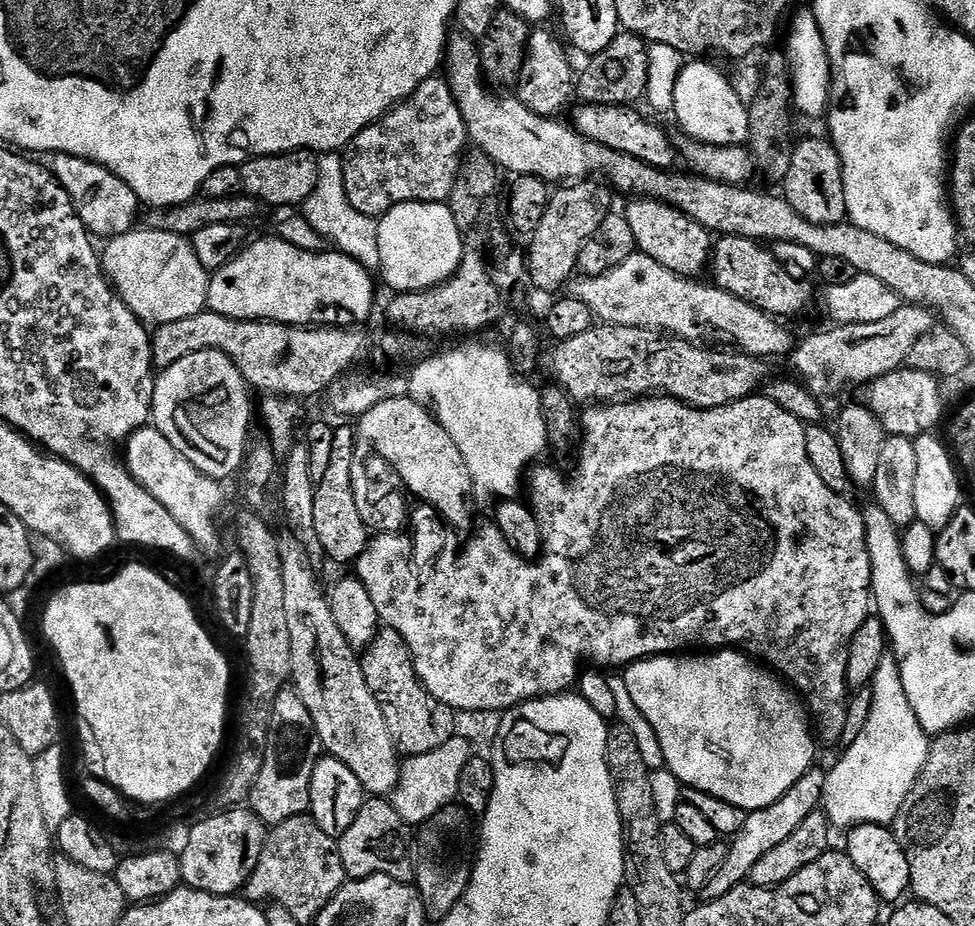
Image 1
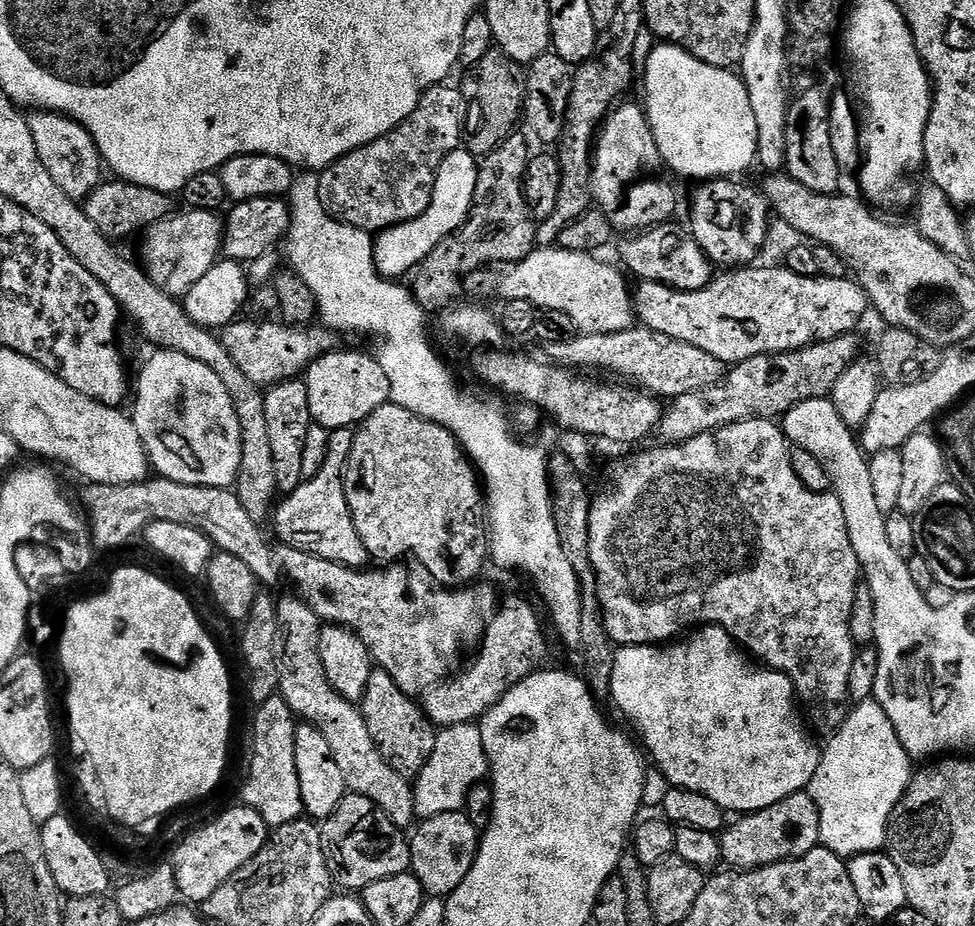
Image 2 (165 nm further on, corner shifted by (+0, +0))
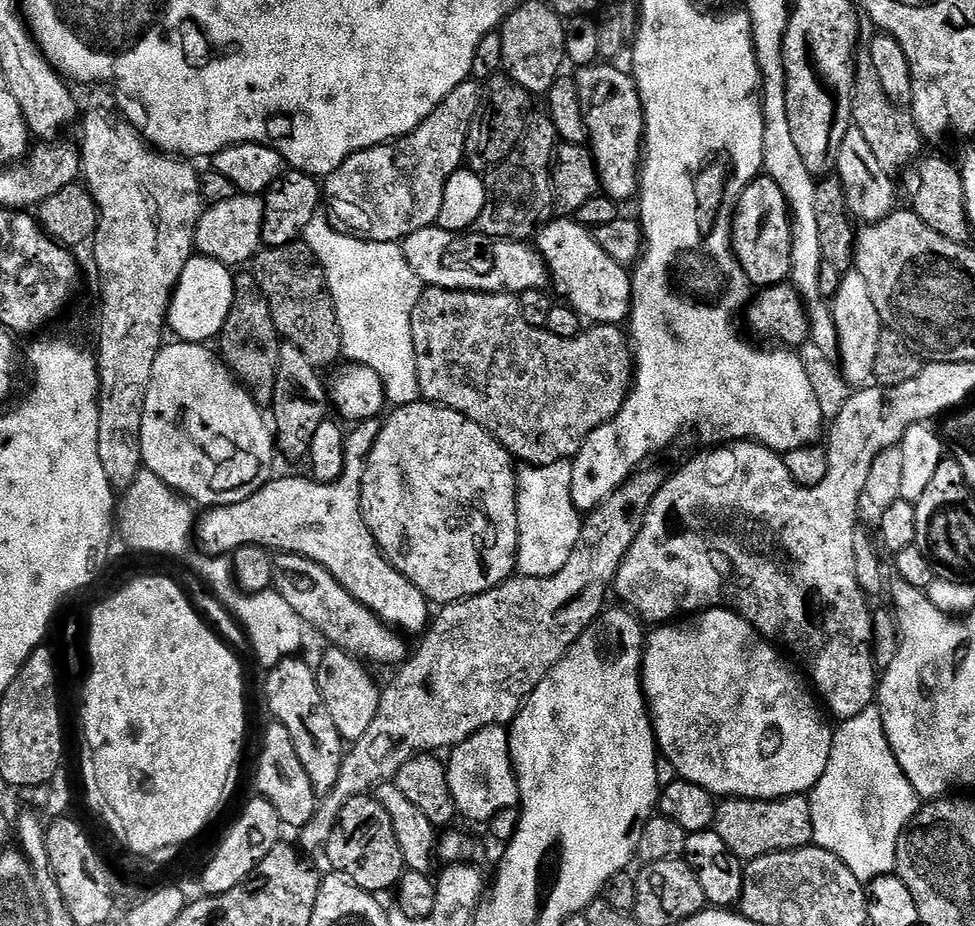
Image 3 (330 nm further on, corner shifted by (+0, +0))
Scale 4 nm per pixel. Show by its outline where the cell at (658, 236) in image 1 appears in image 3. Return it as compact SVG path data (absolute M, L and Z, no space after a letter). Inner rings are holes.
M595 62L581 67L574 79L588 131L587 147L591 148L592 157L596 160L603 195L623 202L631 196L633 199L638 192L644 118L640 110L640 95L636 93L636 81L625 69L623 72L616 66L612 62Z

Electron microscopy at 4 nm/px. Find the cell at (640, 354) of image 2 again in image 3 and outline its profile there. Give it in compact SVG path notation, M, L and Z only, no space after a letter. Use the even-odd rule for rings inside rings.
M425 287L418 302L412 307L412 341L421 397L427 403L438 404L441 408L449 408L470 418L489 432L517 461L524 460L520 462L533 468L550 466L557 464L559 460L571 461L575 458L588 435L598 430L598 426L609 424L618 414L618 410L622 410L622 406L628 401L634 375L629 337L617 325L598 324L585 327L574 337L556 337L546 327L528 325L526 318L521 316L519 299L506 292L457 292L450 288Z

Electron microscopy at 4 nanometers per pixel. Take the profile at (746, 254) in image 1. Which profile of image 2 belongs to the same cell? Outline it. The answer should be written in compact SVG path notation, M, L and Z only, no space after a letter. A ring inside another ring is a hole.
M676 223L660 224L657 228L646 228L643 232L629 235L625 239L628 241L620 248L620 256L625 264L623 267L633 277L636 275L640 282L668 284L683 292L702 290L714 279L714 265L700 249L691 231L685 225L683 228Z

